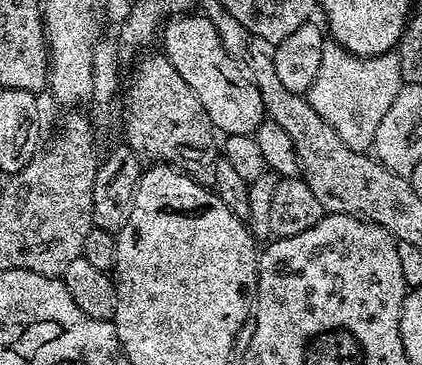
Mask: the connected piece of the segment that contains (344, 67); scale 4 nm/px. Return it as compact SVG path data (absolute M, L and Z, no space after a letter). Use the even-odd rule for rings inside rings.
M331 42L323 49L317 78L313 78L313 86L306 92L305 99L348 146L367 150L375 141L381 118L389 106L393 106L402 87L401 66L394 51L382 52L380 56L355 56Z

